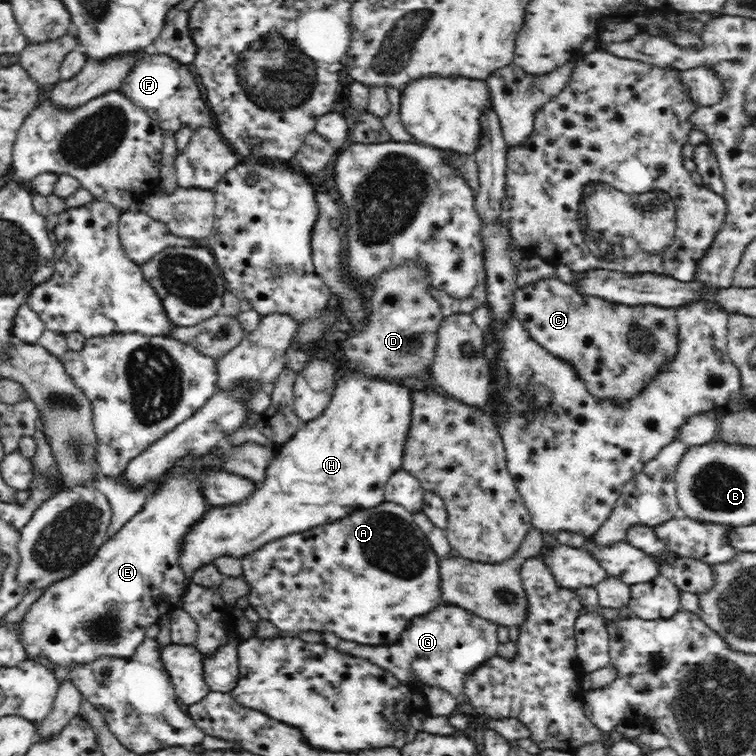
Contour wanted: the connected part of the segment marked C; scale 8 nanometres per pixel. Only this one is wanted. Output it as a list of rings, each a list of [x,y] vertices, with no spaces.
[[[558,277],[539,278],[517,288],[513,294],[513,305],[521,322],[531,332],[536,342],[551,354],[560,356],[575,364],[588,383],[588,389],[596,395],[608,395],[616,399],[627,399],[641,387],[641,384],[676,352],[678,336],[677,313],[672,307],[656,304],[621,304],[581,292],[578,286],[570,285]]]

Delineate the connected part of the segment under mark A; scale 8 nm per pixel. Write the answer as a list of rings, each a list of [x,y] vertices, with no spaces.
[[[384,501],[334,524],[270,539],[244,553],[240,562],[248,586],[249,606],[258,612],[261,620],[274,624],[278,636],[300,638],[306,632],[330,632],[340,640],[378,646],[396,642],[408,620],[432,610],[432,606],[443,604],[437,592],[438,559],[428,537],[414,522],[412,513],[402,505]]]

